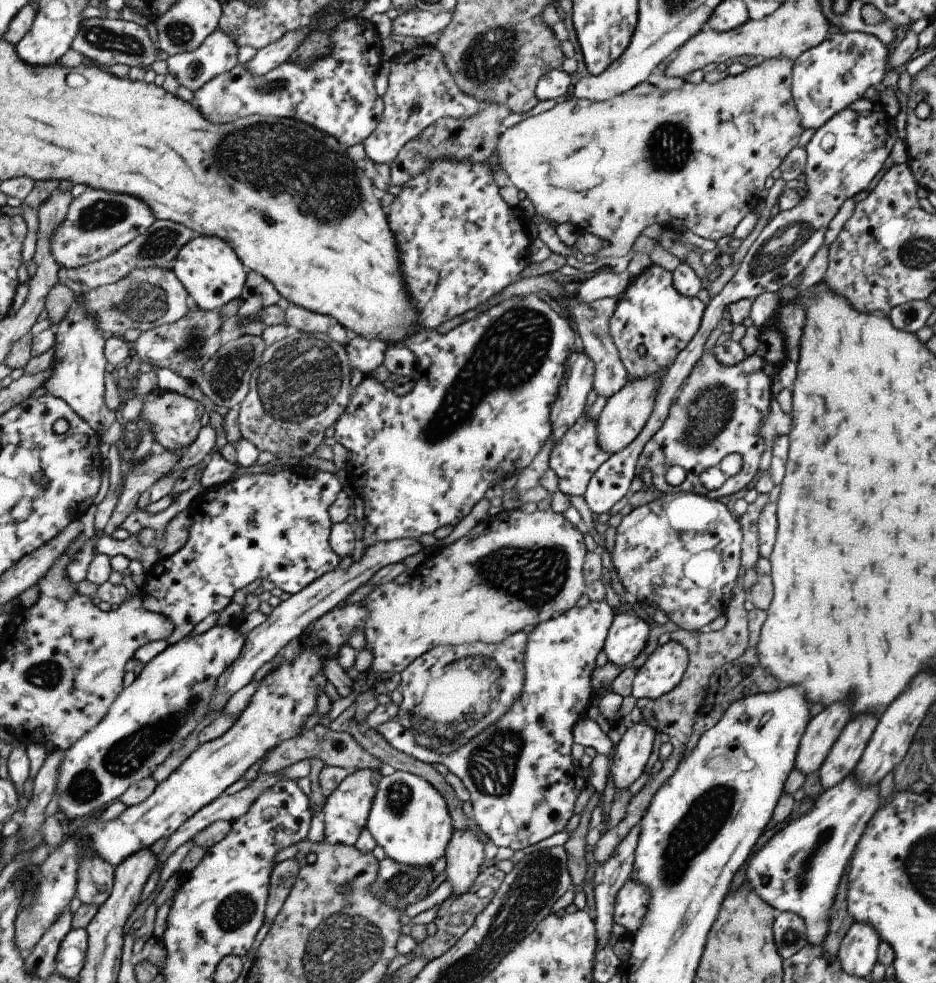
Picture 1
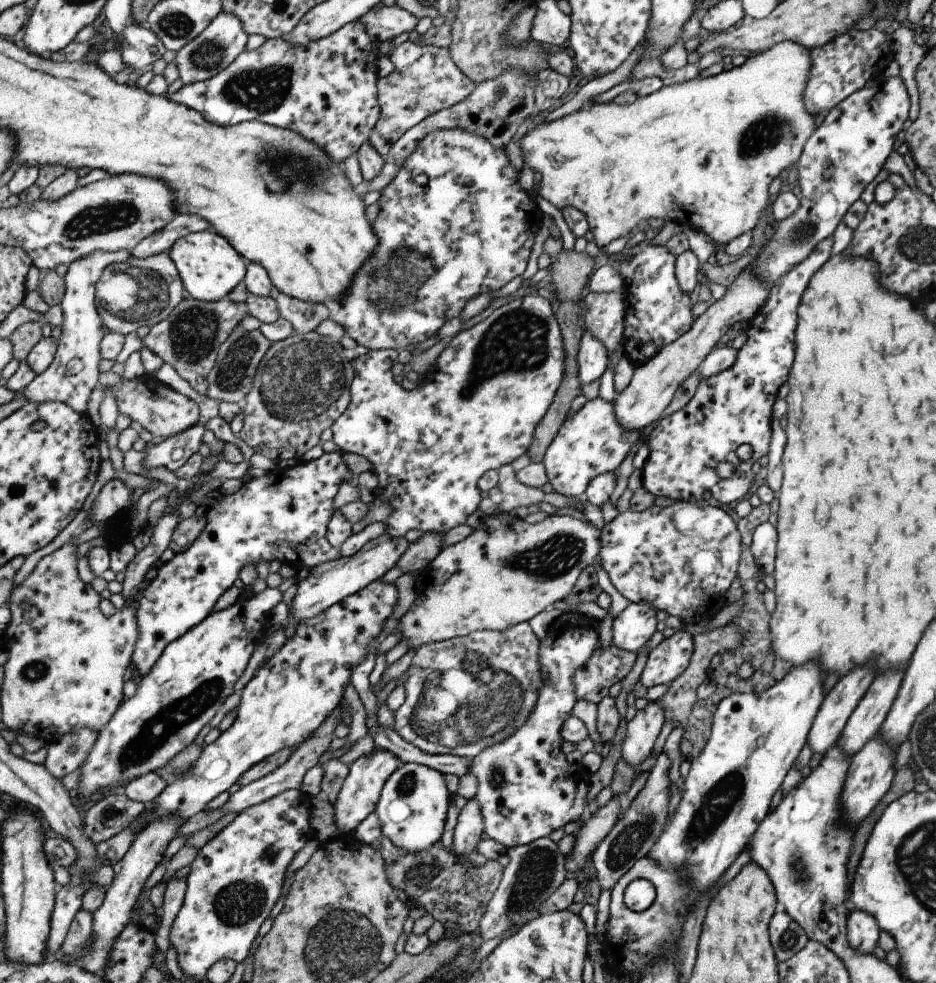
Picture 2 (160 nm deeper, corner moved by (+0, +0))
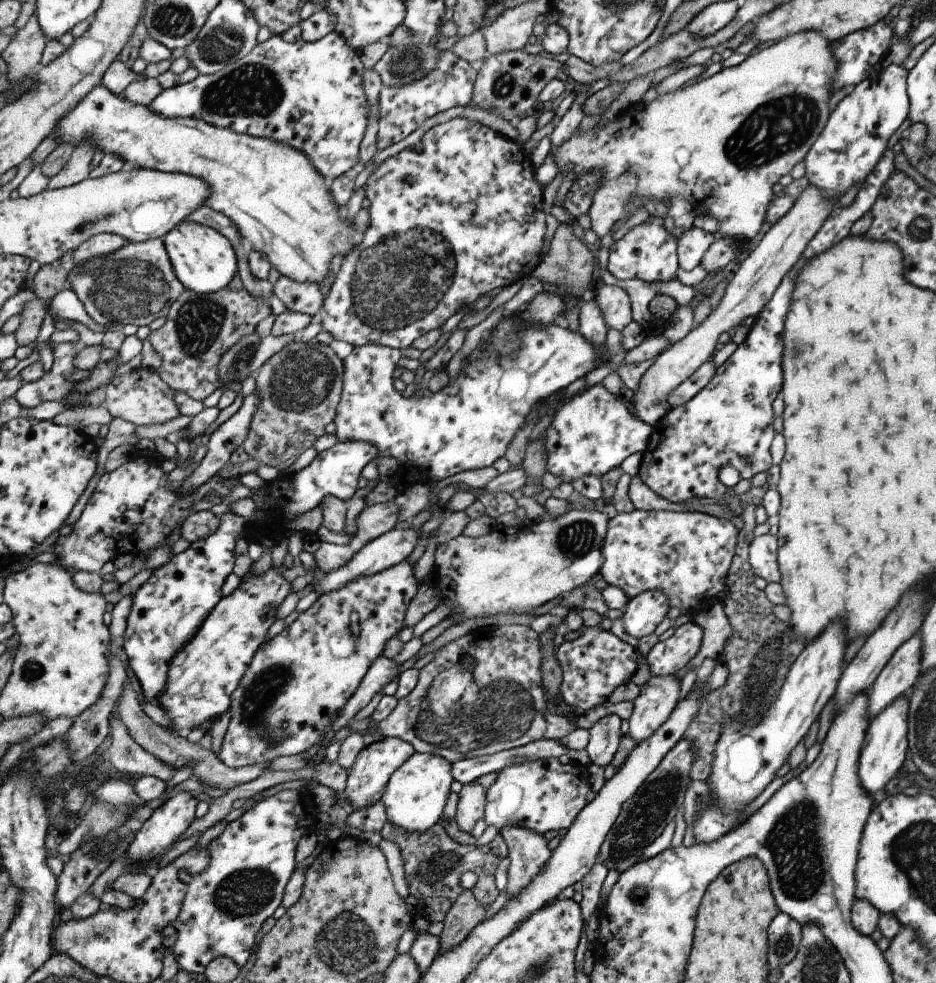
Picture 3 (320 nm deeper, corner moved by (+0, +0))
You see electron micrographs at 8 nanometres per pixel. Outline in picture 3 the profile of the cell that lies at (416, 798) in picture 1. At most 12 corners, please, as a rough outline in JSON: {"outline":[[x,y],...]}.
{"outline":[[415,753],[382,801],[388,820],[425,832],[444,818],[453,763]]}

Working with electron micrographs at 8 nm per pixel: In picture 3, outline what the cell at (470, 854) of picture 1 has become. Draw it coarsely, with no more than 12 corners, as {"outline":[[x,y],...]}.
{"outline":[[462,785],[455,820],[470,834],[483,816],[486,789]]}

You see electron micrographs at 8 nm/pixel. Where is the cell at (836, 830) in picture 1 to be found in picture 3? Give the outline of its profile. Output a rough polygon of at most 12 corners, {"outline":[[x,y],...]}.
{"outline":[[908,694],[872,716],[857,774],[878,797],[908,750]]}

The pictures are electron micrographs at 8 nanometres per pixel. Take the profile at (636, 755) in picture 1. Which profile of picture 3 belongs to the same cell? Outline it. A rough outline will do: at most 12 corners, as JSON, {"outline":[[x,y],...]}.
{"outline":[[675,675],[650,676],[632,700],[634,744],[660,727],[679,700]]}

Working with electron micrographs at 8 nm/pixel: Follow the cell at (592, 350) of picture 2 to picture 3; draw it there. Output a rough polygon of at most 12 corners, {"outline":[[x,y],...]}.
{"outline":[[593,299],[581,302],[578,331],[603,347],[607,326]]}

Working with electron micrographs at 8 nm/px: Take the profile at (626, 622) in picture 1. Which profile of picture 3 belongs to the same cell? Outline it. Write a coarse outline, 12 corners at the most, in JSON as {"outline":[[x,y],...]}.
{"outline":[[661,589],[640,592],[623,608],[624,631],[637,639],[663,620]]}

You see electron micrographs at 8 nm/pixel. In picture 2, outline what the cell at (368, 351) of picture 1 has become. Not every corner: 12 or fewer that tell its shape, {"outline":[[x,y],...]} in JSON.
{"outline":[[549,301],[461,331],[434,380],[353,360],[332,426],[393,506],[448,533],[526,452],[564,373]]}

